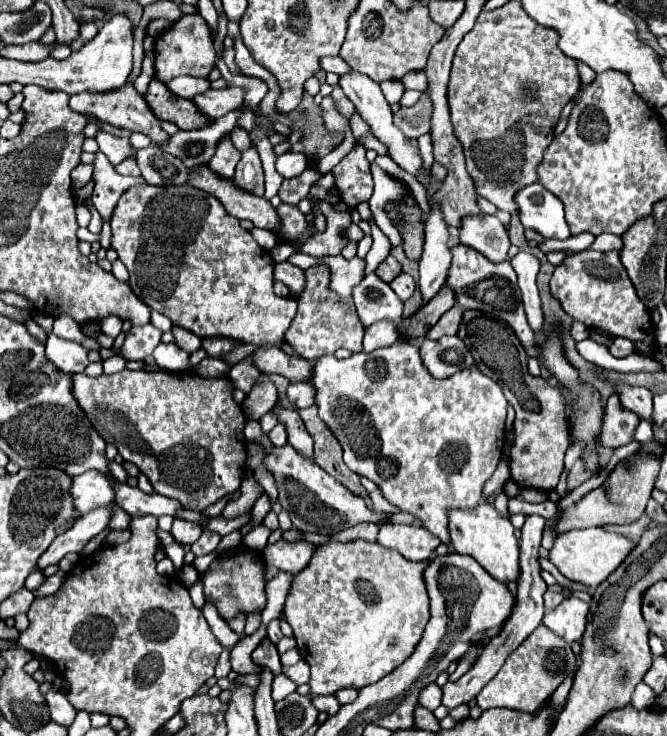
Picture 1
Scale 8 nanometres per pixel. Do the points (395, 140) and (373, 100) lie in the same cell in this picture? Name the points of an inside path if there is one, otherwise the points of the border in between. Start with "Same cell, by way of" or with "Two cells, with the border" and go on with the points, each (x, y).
Same cell, by way of (380, 120)

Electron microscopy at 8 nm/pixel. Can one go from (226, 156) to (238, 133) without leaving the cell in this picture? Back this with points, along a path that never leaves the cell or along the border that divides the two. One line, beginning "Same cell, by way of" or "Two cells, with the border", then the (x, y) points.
Two cells, with the border (229, 134), (236, 149), (240, 151), (240, 153), (242, 153)

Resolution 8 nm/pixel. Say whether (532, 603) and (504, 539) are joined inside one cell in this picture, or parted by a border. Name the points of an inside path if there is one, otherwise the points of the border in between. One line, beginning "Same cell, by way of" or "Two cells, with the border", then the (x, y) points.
Two cells, with the border (517, 583), (520, 581), (522, 574), (522, 570), (519, 565), (519, 540)

